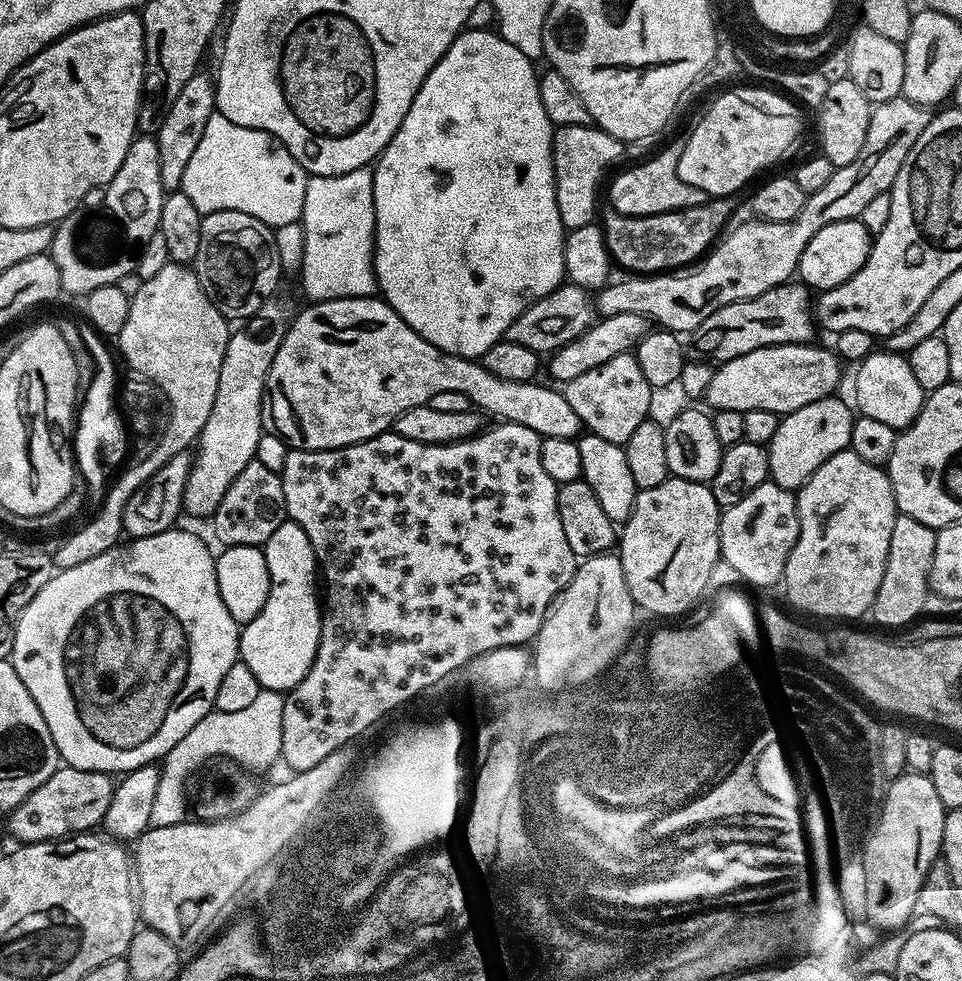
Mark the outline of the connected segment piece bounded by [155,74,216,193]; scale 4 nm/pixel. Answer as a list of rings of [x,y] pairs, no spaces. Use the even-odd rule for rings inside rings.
[[[194,75],[186,82],[186,86],[182,86],[182,90],[178,90],[178,98],[174,98],[174,106],[170,106],[166,122],[162,122],[159,132],[155,133],[165,193],[175,192],[180,188],[182,174],[186,174],[186,165],[190,163],[198,142],[202,142],[202,130],[206,130],[206,122],[215,112],[216,85],[211,75]]]

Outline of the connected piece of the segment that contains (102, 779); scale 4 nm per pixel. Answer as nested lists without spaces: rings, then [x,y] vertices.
[[[61,766],[38,790],[34,790],[6,817],[8,832],[20,844],[37,844],[43,840],[63,840],[78,832],[91,832],[103,825],[106,810],[116,784],[106,772],[91,772]]]

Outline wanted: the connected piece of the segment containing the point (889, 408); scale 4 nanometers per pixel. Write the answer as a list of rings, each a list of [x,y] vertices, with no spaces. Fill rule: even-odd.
[[[873,350],[865,360],[859,361],[855,368],[855,411],[866,418],[874,418],[877,422],[886,422],[886,426],[897,430],[909,428],[922,410],[926,393],[922,386],[918,386],[914,370],[910,370],[907,355],[887,350]]]

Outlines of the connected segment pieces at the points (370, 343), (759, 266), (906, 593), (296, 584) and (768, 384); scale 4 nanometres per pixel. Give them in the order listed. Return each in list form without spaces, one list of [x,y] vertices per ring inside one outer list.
[[[376,296],[338,298],[318,300],[307,306],[309,308],[302,309],[297,316],[295,313],[282,338],[282,346],[278,346],[278,354],[274,354],[270,362],[264,383],[264,432],[285,440],[289,449],[321,452],[369,440],[389,431],[406,410],[427,404],[434,394],[442,394],[442,390],[458,390],[458,394],[466,394],[481,413],[489,412],[500,422],[530,426],[530,430],[542,438],[576,440],[581,435],[578,414],[574,414],[559,387],[547,388],[541,382],[510,382],[490,374],[479,359],[467,360],[465,356],[444,352],[426,342],[426,338],[418,335],[383,299]]]
[[[902,94],[895,96],[893,100],[875,105],[870,114],[870,126],[866,130],[866,142],[862,142],[858,158],[835,169],[830,182],[826,182],[822,190],[805,199],[802,210],[798,210],[793,220],[770,222],[748,218],[745,224],[738,225],[736,229],[733,227],[707,255],[683,268],[655,274],[632,274],[627,277],[629,280],[613,279],[595,293],[594,307],[597,313],[601,317],[642,314],[661,329],[677,334],[691,334],[698,326],[702,326],[702,322],[706,322],[706,318],[710,318],[710,314],[714,314],[714,310],[722,310],[722,306],[730,306],[739,300],[758,298],[758,294],[766,294],[766,290],[789,283],[797,275],[802,250],[806,250],[810,238],[814,238],[814,234],[818,234],[822,226],[830,226],[830,222],[857,219],[874,197],[891,189],[894,178],[898,178],[898,170],[902,170],[902,162],[906,162],[906,154],[910,154],[914,142],[918,142],[918,134],[926,130],[932,118],[933,113],[925,105],[910,102]]]
[[[897,515],[894,530],[890,530],[890,550],[886,558],[886,570],[878,586],[878,594],[870,609],[884,628],[900,628],[911,625],[921,615],[924,603],[930,597],[930,566],[934,562],[934,542],[937,529],[918,522],[918,518]]]
[[[285,519],[274,534],[263,544],[266,570],[270,570],[270,594],[266,598],[266,606],[262,606],[259,614],[249,624],[240,629],[239,659],[258,678],[261,689],[269,688],[275,692],[288,693],[310,670],[314,662],[314,654],[318,650],[320,637],[320,618],[322,615],[322,596],[318,591],[318,565],[314,546],[310,546],[310,538],[306,538],[306,530],[293,520]]]
[[[815,343],[779,344],[766,346],[758,350],[750,350],[750,354],[742,354],[733,360],[725,360],[716,368],[714,378],[710,378],[710,386],[706,397],[709,409],[738,410],[746,413],[750,410],[770,410],[777,414],[787,414],[794,410],[802,410],[802,406],[810,406],[810,402],[818,402],[822,398],[833,395],[840,384],[840,367],[842,361],[835,351],[815,348]]]

